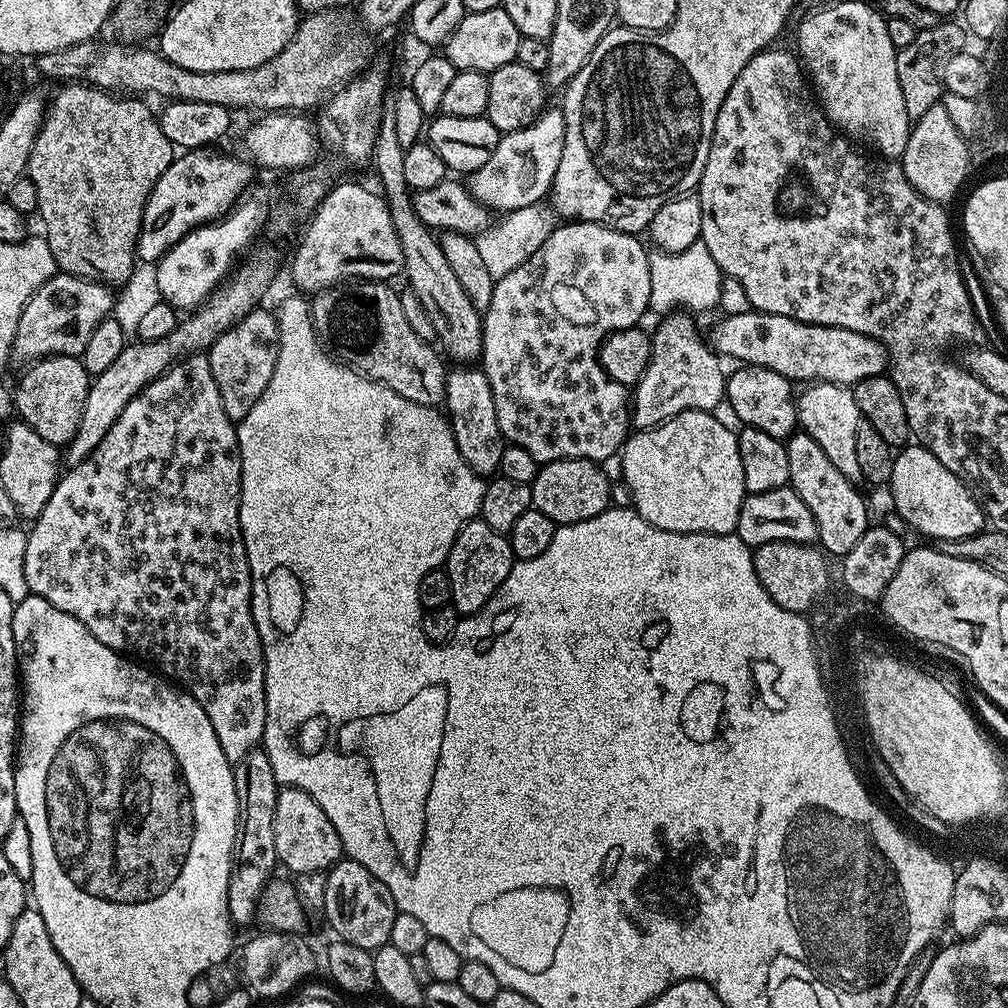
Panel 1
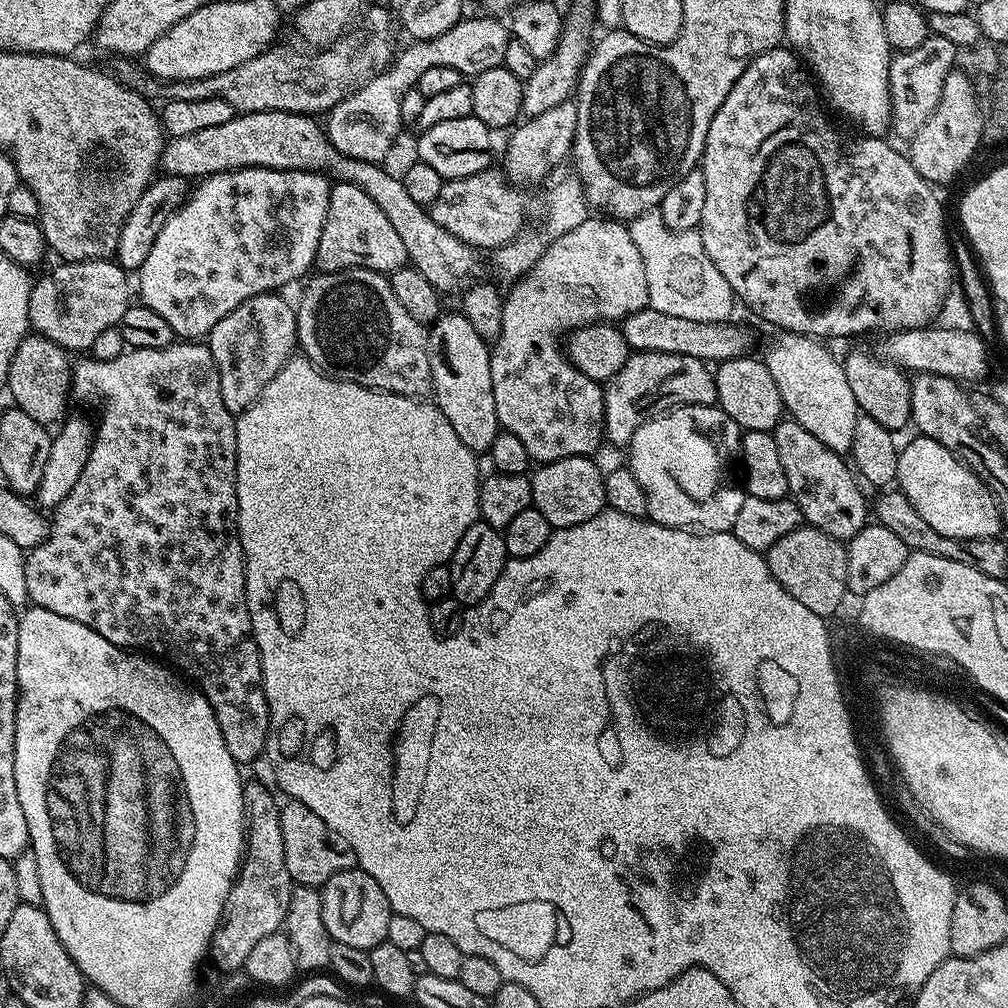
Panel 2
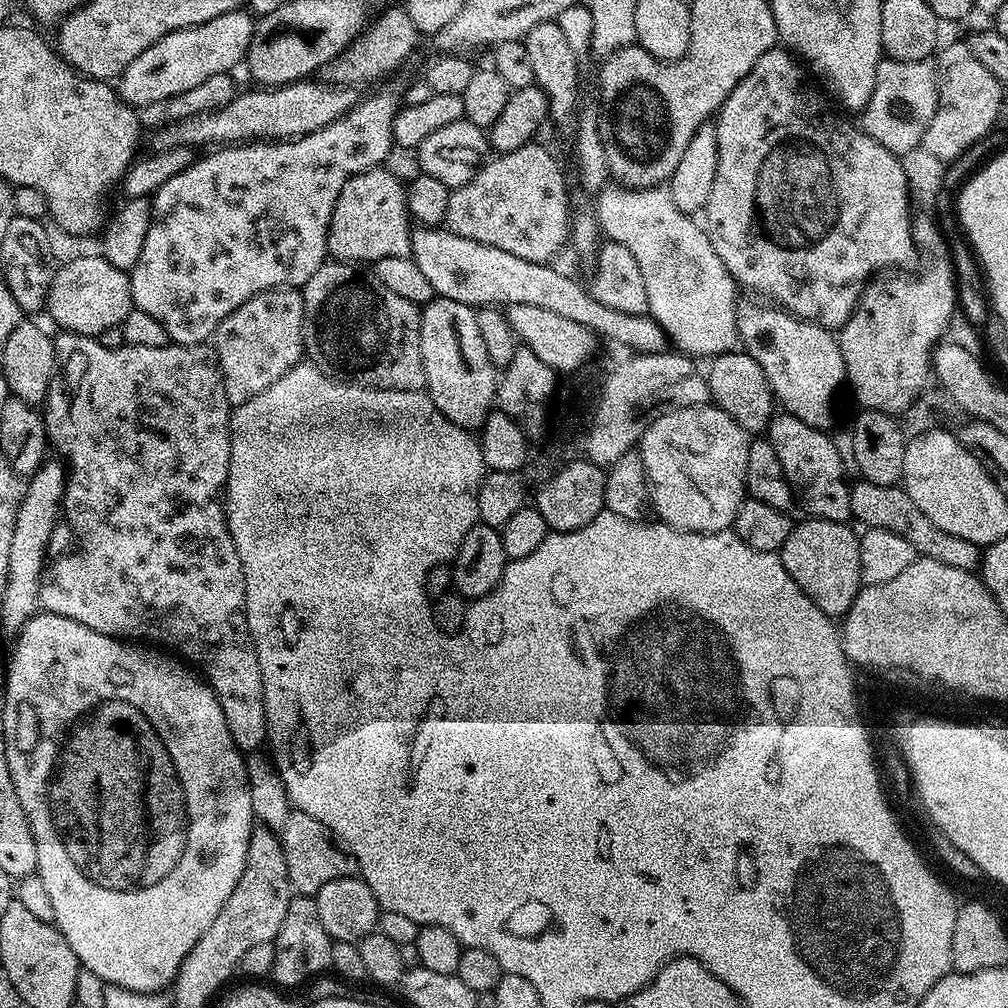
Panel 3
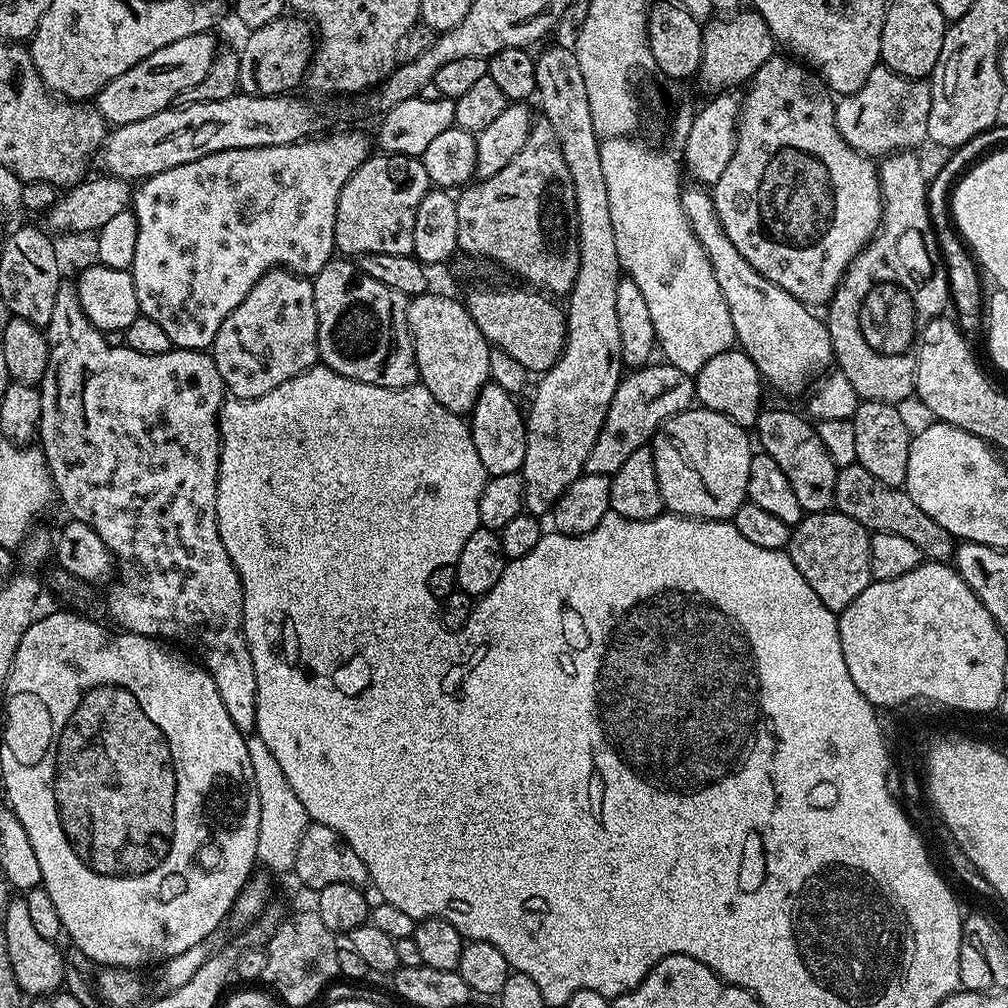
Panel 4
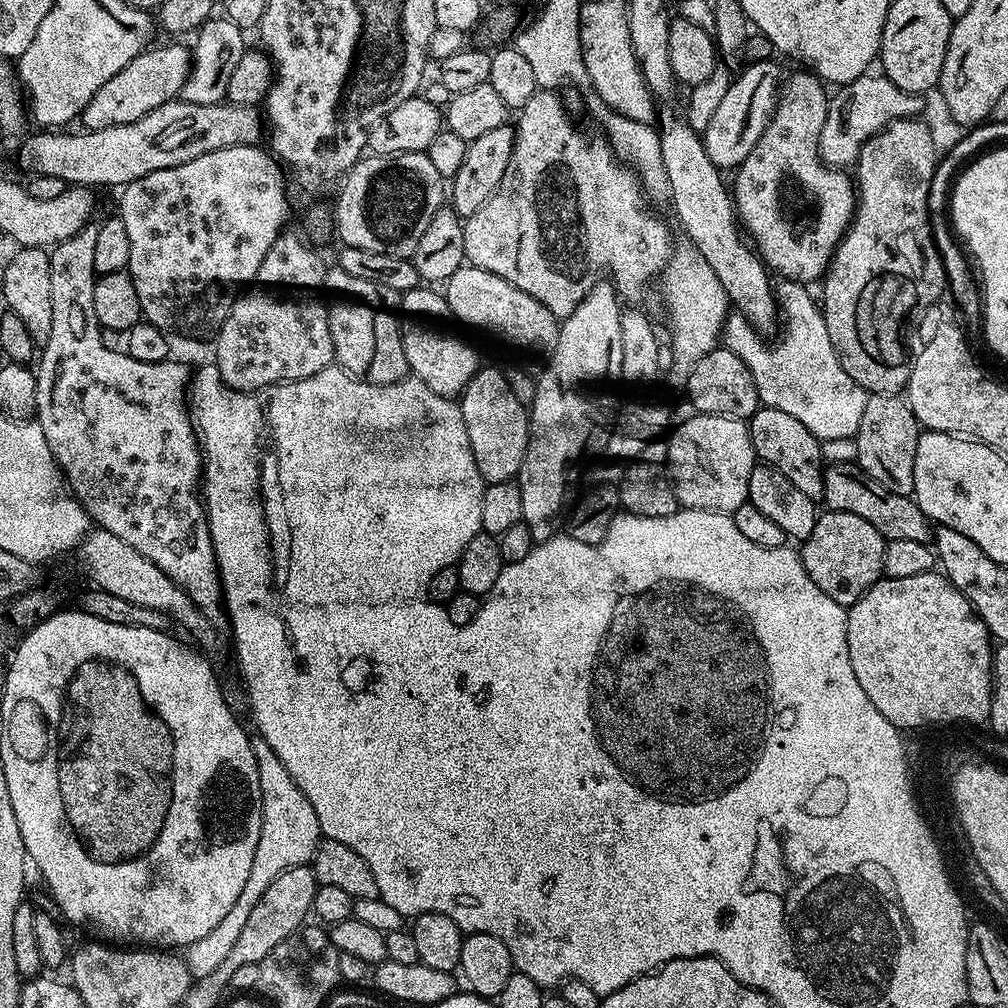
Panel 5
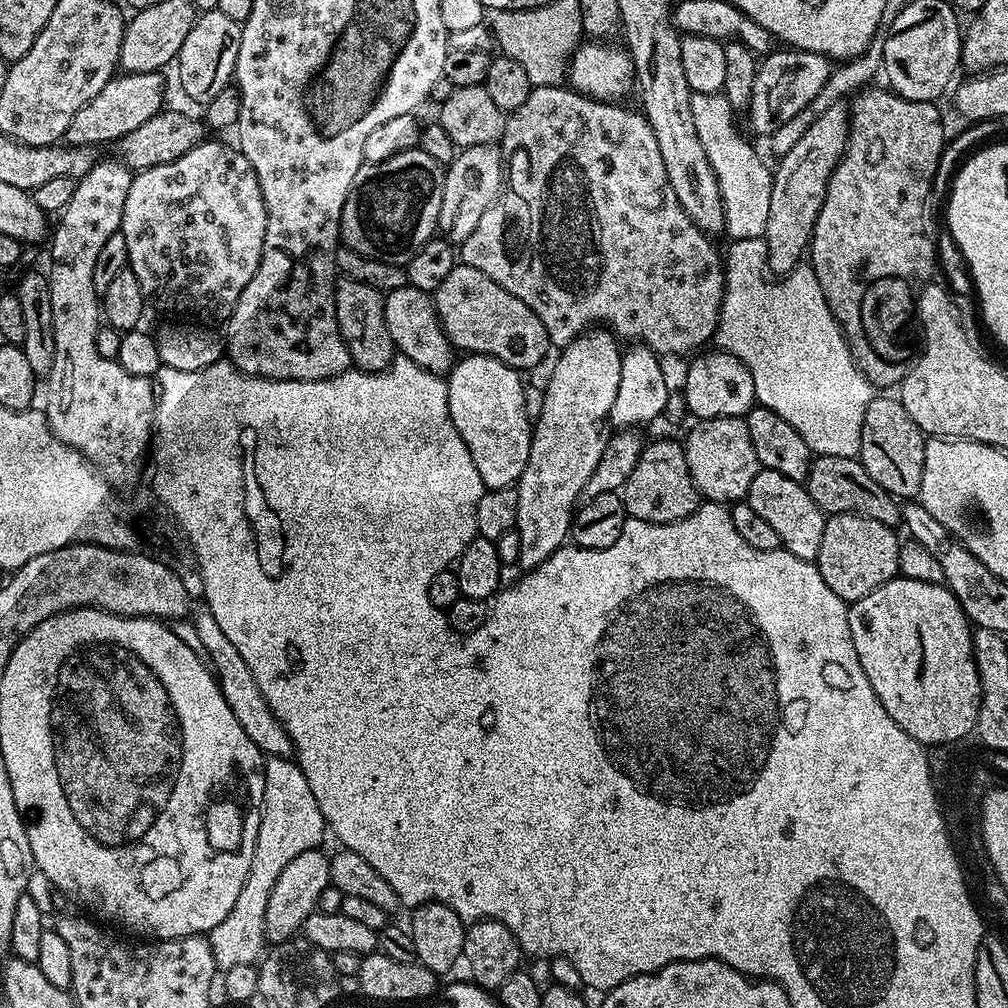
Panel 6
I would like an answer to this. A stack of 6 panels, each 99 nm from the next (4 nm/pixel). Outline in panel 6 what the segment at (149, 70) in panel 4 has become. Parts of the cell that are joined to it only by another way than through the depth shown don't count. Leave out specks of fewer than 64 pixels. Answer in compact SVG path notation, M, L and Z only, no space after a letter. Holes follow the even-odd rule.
M130 72L106 82L106 86L102 86L102 90L98 90L98 94L94 94L94 98L90 98L90 102L86 102L86 106L82 106L74 118L70 118L63 143L73 148L90 148L108 144L111 140L112 143L118 142L130 134L130 130L138 130L142 122L150 122L150 118L157 116L165 107L162 77L160 72Z

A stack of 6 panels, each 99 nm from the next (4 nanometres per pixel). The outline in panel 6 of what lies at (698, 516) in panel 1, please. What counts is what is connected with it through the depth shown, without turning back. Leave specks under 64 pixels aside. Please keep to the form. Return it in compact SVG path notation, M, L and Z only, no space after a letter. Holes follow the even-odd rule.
M738 416L714 418L693 425L688 437L683 437L682 443L690 478L701 497L705 501L723 505L743 501L750 490L750 482L754 482L754 474L761 470L754 454L754 442L750 442L747 419Z

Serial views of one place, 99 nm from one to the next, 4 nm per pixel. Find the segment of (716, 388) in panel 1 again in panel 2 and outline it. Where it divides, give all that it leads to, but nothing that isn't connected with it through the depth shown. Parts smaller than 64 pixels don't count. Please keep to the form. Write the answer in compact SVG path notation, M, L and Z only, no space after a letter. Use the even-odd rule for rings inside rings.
M633 351L626 366L622 366L604 388L604 435L607 443L626 446L638 426L684 404L716 404L713 369L705 361L686 354Z

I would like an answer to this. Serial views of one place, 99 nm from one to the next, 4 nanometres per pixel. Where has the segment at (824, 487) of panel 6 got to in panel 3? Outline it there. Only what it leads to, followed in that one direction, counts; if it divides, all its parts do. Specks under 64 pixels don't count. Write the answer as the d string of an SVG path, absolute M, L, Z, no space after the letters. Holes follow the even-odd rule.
M863 478L857 479L857 481L857 484L855 481L850 487L850 510L853 521L861 520L864 528L890 530L890 534L898 534L898 538L906 538L906 542L910 542L910 546L914 546L917 557L942 562L942 566L955 566L958 570L971 572L979 565L982 552L977 544L966 542L966 538L958 538L958 534L946 534L946 530L934 526L934 522L930 522L930 518L926 518L926 514L922 514L922 510L918 510L918 506L914 506L914 498L910 498L910 494L906 494L903 487L896 484L875 484Z

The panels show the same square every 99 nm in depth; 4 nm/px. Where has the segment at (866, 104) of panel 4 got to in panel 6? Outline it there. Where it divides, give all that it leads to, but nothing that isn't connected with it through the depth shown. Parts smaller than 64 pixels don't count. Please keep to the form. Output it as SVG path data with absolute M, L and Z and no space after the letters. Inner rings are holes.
M844 102L831 106L830 110L822 111L790 152L779 157L780 165L775 165L772 172L769 217L763 235L769 248L768 272L773 277L781 278L795 270L809 251L812 231L822 210L828 183L848 141L849 119L850 108Z

